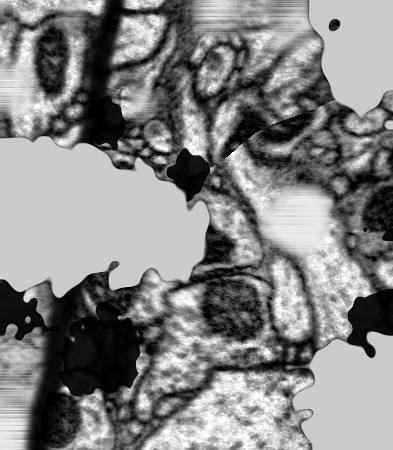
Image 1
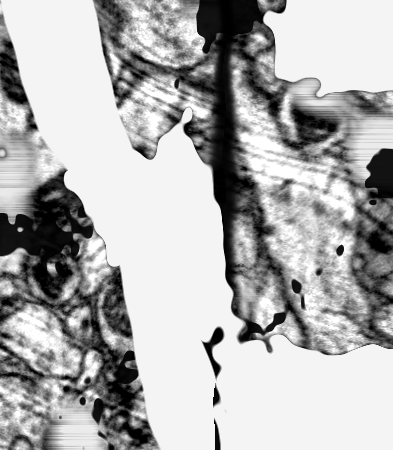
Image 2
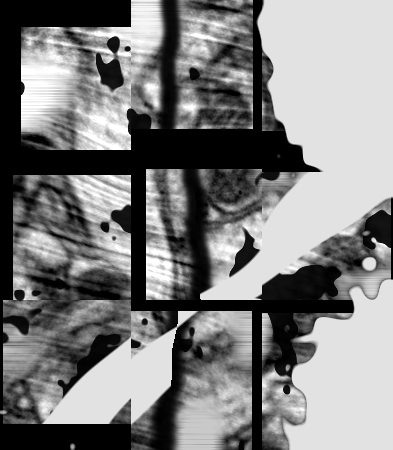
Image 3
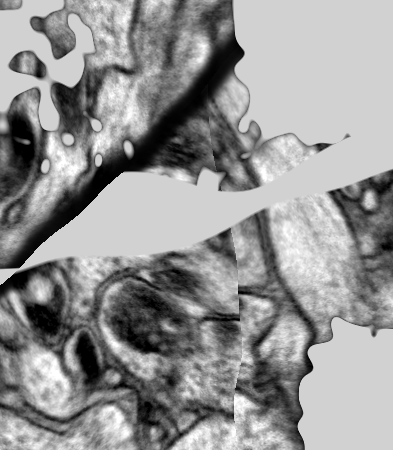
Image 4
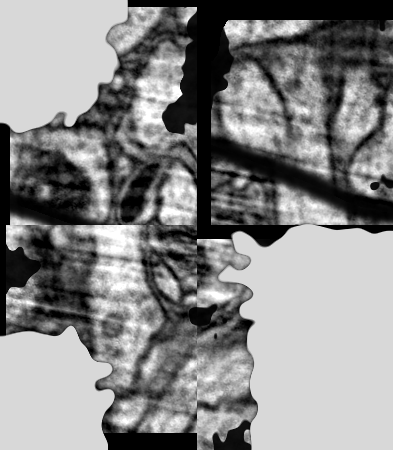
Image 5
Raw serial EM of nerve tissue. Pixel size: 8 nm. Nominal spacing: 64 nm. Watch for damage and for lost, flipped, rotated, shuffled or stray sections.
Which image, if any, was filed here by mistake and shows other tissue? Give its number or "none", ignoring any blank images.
none

